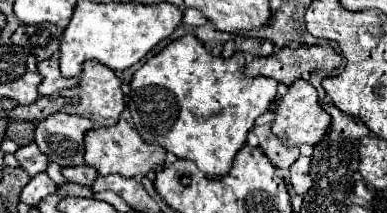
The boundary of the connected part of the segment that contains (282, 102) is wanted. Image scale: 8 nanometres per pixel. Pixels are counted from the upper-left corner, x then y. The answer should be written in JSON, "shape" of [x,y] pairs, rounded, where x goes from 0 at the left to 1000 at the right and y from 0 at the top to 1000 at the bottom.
{"shape":[[[762,371],[757,399],[742,408],[742,437],[716,455],[705,531],[711,531],[711,568],[705,568],[711,634],[721,634],[736,671],[752,671],[752,681],[783,681],[783,671],[814,681],[814,671],[824,671],[824,653],[845,624],[850,577],[855,577],[850,531],[840,531],[824,493],[814,408],[788,371]]]}

